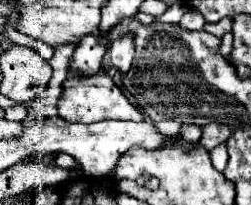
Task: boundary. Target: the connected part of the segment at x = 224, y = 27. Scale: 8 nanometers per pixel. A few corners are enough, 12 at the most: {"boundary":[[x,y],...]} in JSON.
{"boundary":[[231,17],[217,21],[205,23],[207,33],[221,37],[229,33],[233,23]]}

